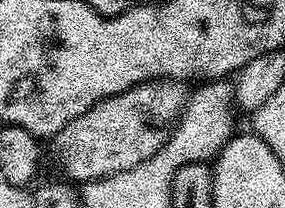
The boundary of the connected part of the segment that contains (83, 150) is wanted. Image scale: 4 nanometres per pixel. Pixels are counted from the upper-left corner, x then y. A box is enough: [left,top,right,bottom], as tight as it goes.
[53,80,189,182]

